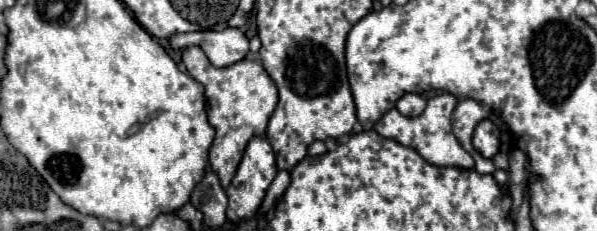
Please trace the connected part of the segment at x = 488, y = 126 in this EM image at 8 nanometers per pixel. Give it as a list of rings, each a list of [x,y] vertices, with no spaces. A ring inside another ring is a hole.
[[[483,120],[477,124],[473,132],[473,148],[483,158],[493,158],[499,150],[499,128],[491,120]]]

